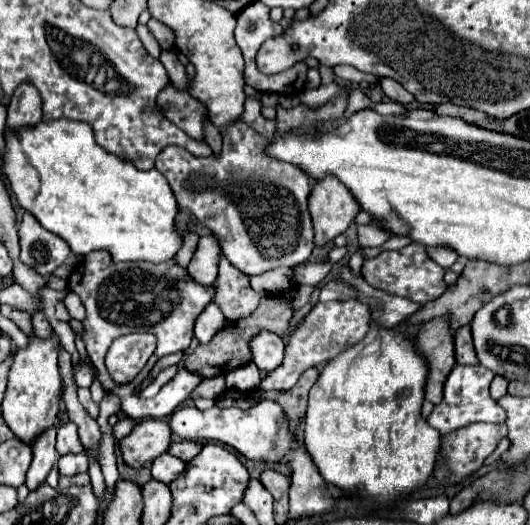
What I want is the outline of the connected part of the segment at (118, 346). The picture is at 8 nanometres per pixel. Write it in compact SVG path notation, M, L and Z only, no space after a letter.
M132 333L118 337L108 353L106 367L116 383L132 381L146 365L156 349L156 337L152 333Z

